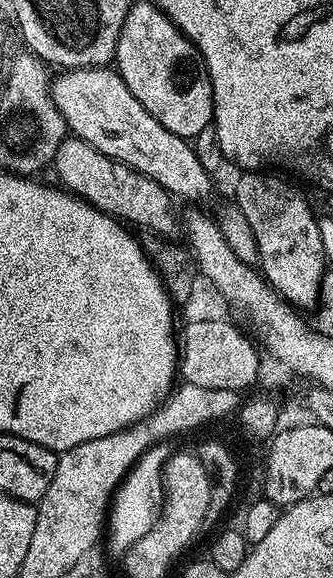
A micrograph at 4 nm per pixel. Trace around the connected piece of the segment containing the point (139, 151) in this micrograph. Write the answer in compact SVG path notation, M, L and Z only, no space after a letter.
M111 66L64 69L53 80L53 99L64 123L75 138L94 145L106 157L125 163L130 169L150 177L180 199L204 199L212 189L212 179L196 156L193 144L158 125L150 113L126 89L126 81Z

